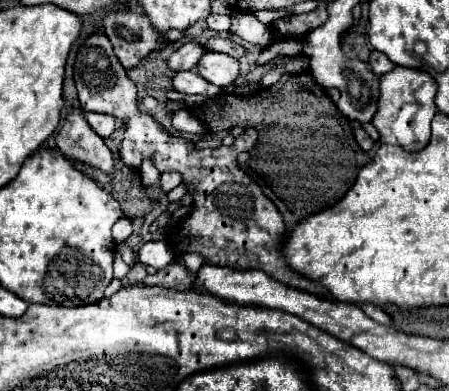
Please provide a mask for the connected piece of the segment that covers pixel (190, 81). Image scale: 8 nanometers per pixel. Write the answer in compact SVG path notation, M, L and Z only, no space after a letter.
M178 71L172 77L172 87L178 93L184 95L202 95L202 97L214 97L220 93L220 87L208 83L194 71Z

